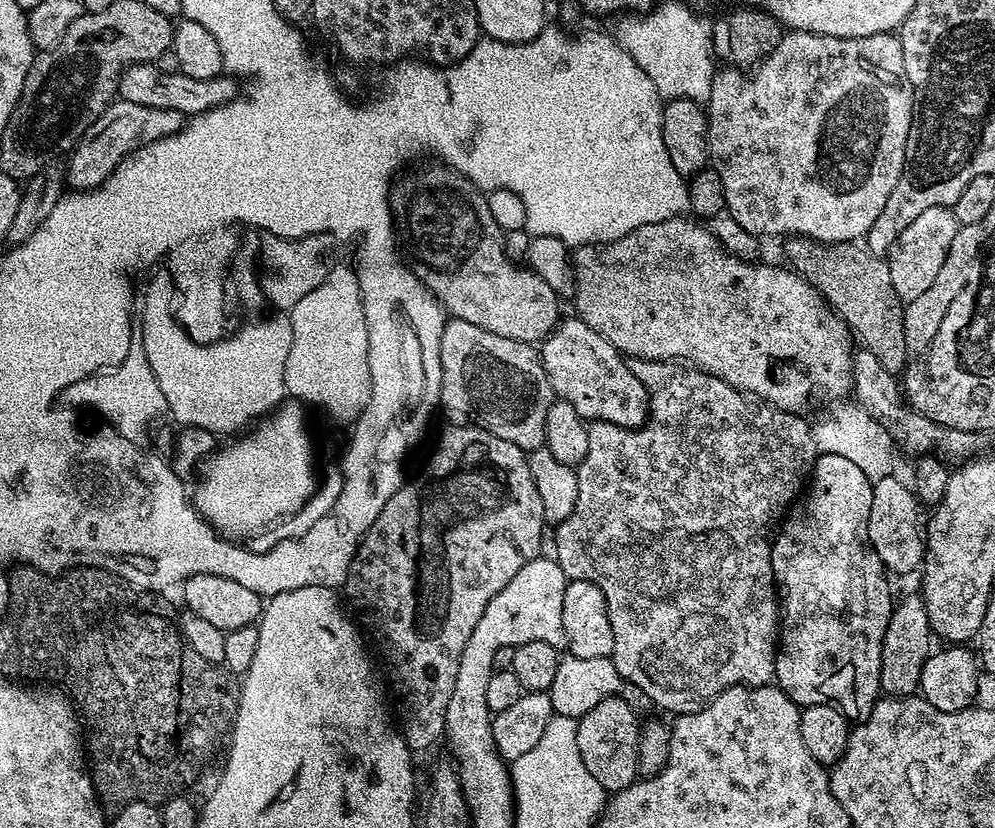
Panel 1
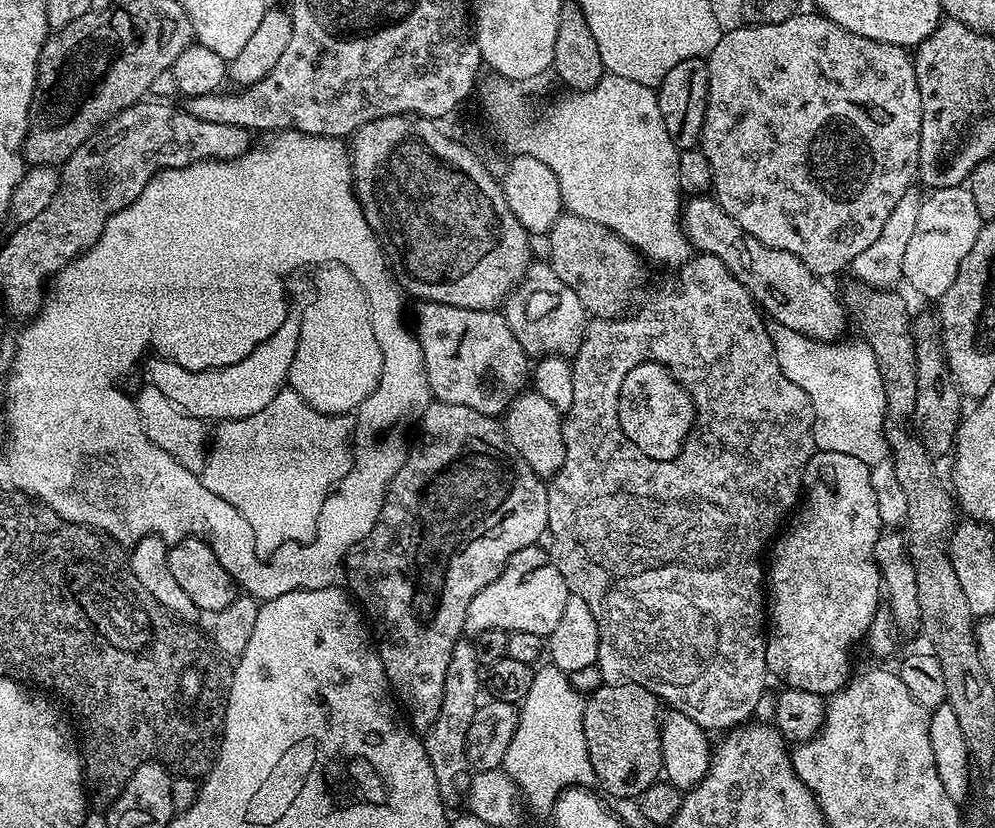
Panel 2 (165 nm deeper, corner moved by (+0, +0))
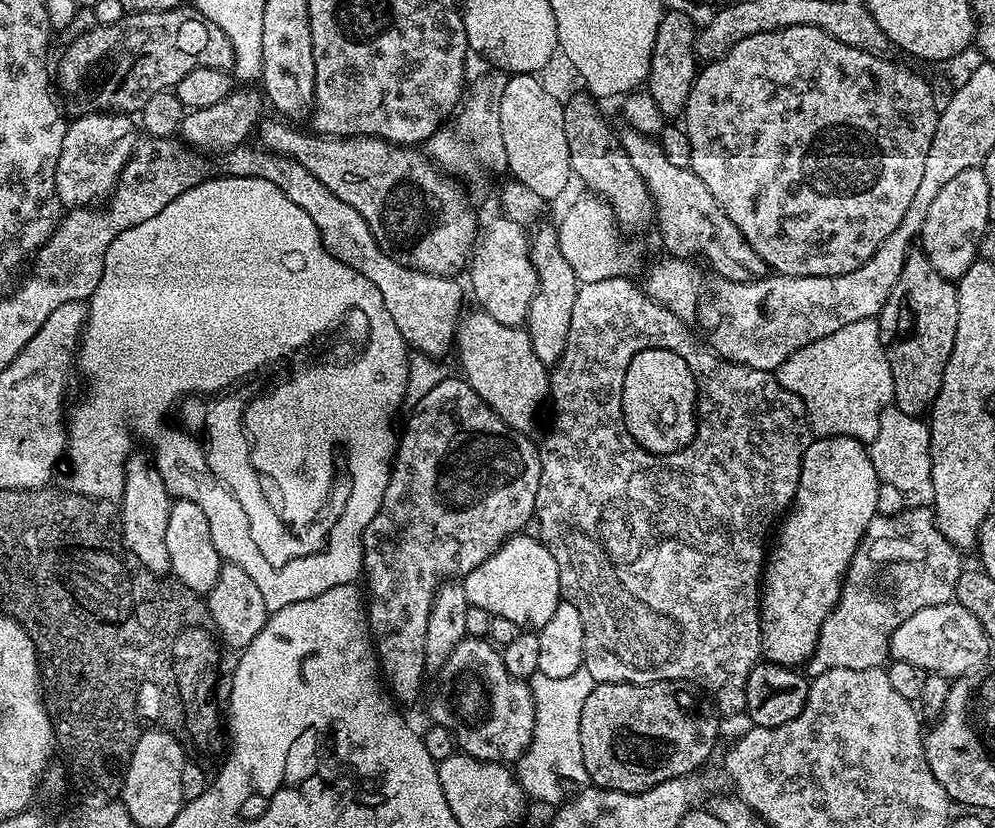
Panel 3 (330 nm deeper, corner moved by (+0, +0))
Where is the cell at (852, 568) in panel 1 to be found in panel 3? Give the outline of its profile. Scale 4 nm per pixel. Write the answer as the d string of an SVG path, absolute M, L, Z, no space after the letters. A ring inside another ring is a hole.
M822 436L808 445L802 458L796 499L779 525L780 533L779 528L775 533L776 545L773 548L771 545L762 569L760 650L767 663L800 666L816 649L820 627L840 596L840 586L848 573L852 555L870 522L878 515L880 485L869 449L861 441L849 436Z

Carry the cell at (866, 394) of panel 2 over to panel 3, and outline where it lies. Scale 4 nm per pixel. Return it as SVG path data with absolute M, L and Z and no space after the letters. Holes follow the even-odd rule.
M873 318L864 323L850 322L850 326L842 326L842 330L834 330L834 334L826 334L826 338L818 338L818 342L810 342L810 346L802 346L778 369L778 379L786 390L798 394L808 411L808 424L817 437L849 436L861 442L871 442L878 434L880 416L884 409L894 400L894 382L890 374L888 354L884 350L884 342L880 338L880 321Z

